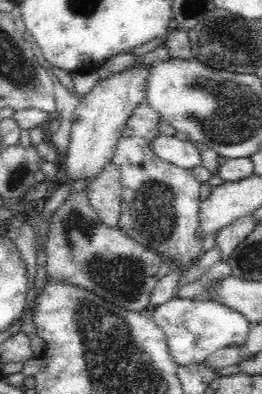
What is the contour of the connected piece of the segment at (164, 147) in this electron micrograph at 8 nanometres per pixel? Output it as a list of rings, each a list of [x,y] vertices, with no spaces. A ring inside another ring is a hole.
[[[158,135],[152,140],[151,149],[160,159],[182,169],[192,169],[201,164],[200,151],[194,142],[178,139],[174,135]]]

